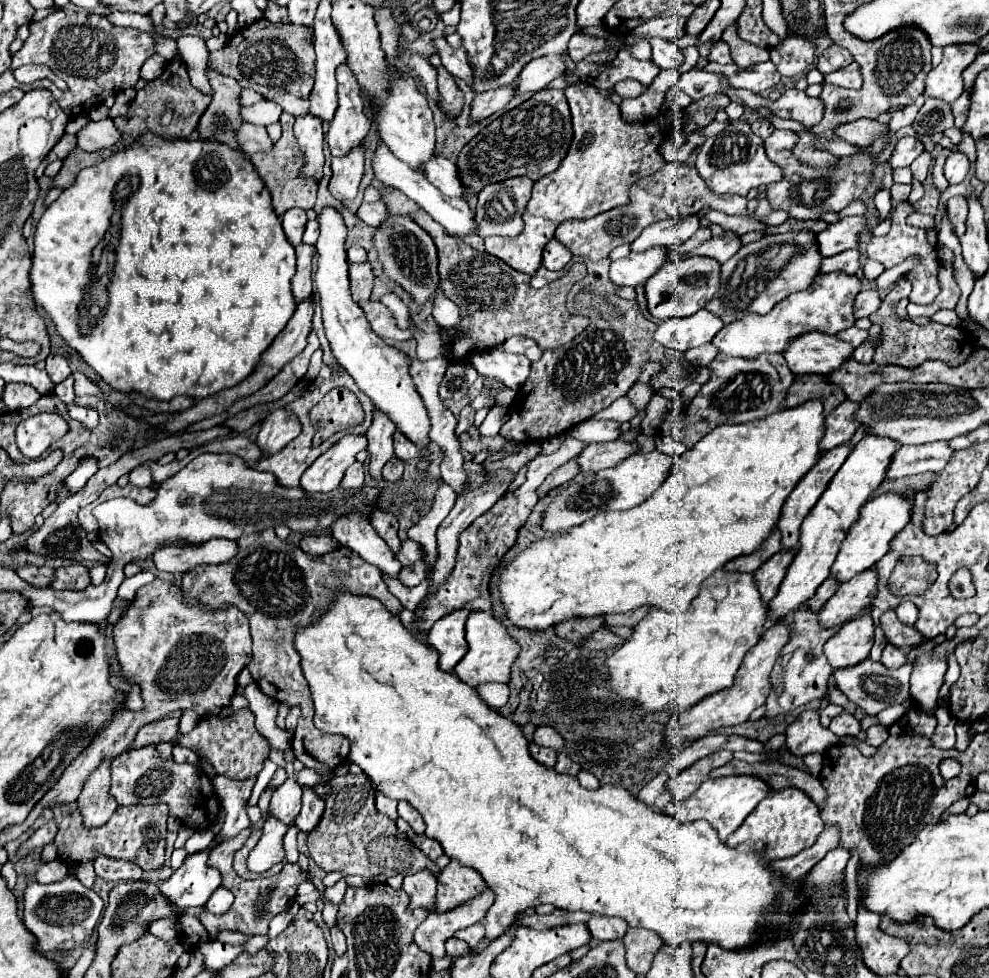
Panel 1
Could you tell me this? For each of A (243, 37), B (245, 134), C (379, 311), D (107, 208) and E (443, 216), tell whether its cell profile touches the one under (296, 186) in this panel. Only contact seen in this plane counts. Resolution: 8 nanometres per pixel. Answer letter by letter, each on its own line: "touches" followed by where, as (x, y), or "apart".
A: touches (288, 113)
B: touches (263, 150)
C: apart
D: touches (266, 184)
E: apart

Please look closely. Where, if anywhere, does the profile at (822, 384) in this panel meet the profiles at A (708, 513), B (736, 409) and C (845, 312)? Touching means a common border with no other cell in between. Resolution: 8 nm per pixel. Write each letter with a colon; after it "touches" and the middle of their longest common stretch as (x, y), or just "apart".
A: touches (805, 402)
B: touches (786, 391)
C: apart

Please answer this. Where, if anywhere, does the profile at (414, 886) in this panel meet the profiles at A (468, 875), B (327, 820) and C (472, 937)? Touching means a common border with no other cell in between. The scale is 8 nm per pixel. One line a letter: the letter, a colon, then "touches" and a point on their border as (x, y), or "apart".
A: touches (435, 895)
B: touches (423, 870)
C: apart

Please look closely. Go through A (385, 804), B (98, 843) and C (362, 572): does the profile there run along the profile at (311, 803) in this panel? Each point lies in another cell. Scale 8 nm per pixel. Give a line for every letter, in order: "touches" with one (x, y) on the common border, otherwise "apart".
A: apart
B: apart
C: touches (317, 794)

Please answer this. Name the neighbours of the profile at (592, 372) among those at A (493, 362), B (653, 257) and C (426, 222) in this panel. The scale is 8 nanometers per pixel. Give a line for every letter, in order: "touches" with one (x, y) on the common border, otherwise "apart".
A: touches (526, 377)
B: touches (608, 276)
C: touches (574, 337)

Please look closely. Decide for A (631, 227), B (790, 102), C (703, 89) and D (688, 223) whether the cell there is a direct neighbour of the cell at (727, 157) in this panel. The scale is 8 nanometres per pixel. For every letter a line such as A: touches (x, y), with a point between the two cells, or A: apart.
A: touches (713, 190)
B: apart
C: apart
D: apart

